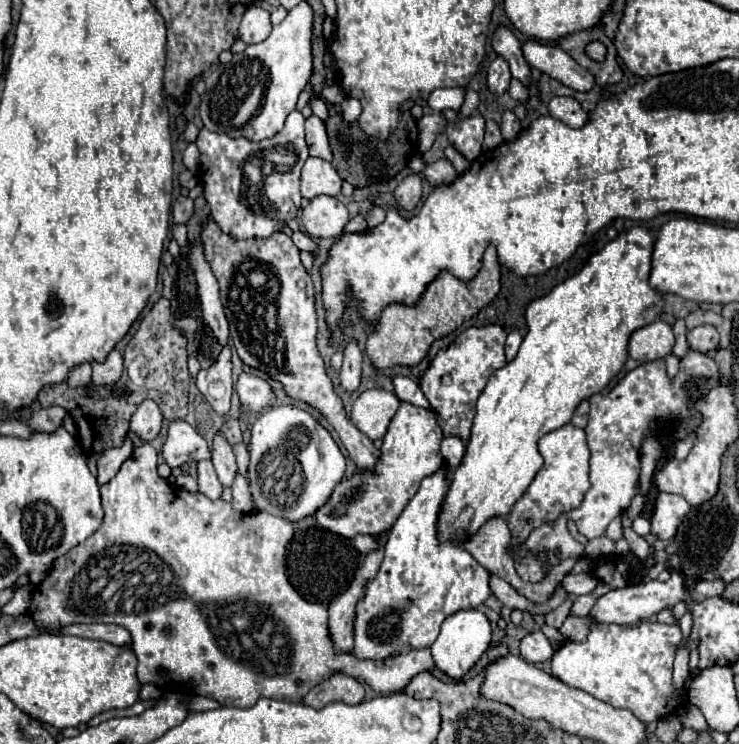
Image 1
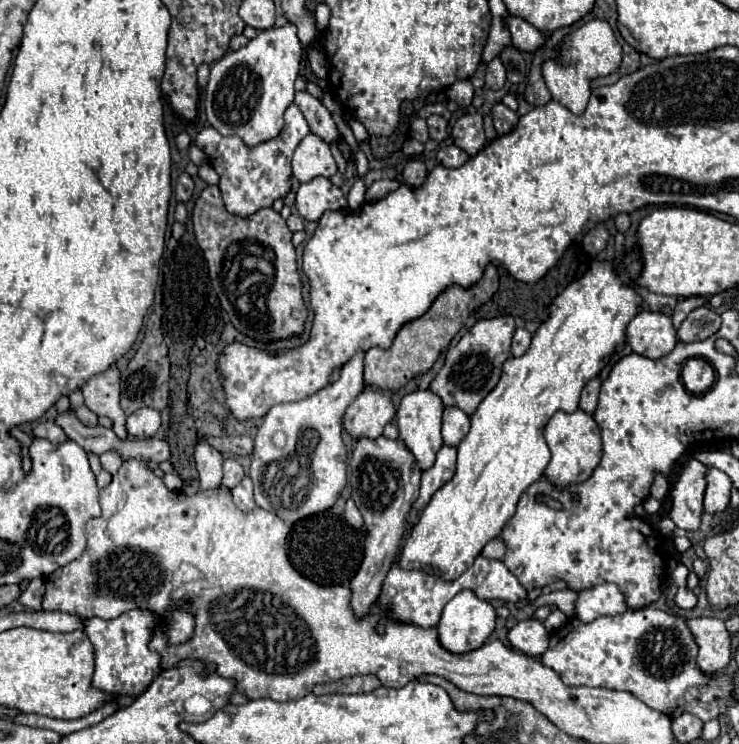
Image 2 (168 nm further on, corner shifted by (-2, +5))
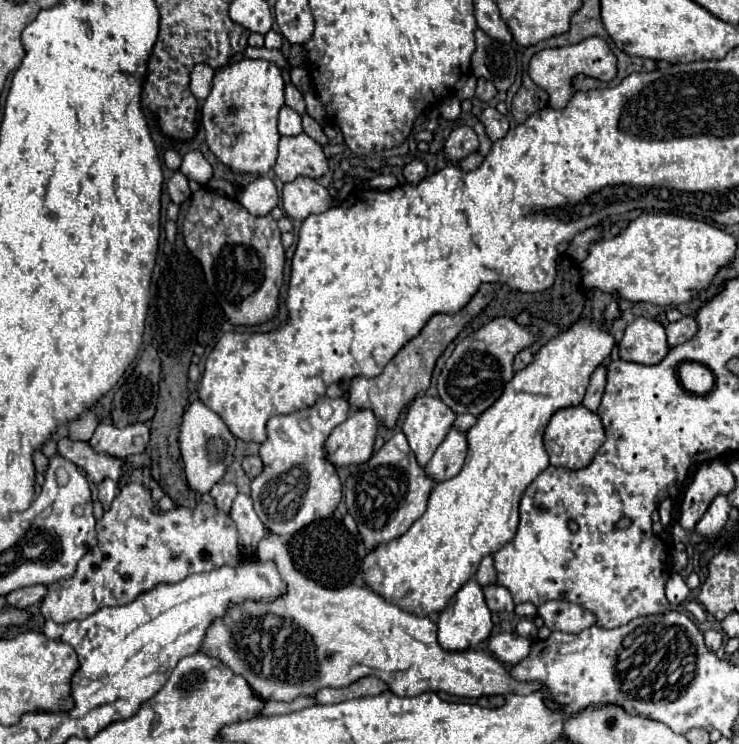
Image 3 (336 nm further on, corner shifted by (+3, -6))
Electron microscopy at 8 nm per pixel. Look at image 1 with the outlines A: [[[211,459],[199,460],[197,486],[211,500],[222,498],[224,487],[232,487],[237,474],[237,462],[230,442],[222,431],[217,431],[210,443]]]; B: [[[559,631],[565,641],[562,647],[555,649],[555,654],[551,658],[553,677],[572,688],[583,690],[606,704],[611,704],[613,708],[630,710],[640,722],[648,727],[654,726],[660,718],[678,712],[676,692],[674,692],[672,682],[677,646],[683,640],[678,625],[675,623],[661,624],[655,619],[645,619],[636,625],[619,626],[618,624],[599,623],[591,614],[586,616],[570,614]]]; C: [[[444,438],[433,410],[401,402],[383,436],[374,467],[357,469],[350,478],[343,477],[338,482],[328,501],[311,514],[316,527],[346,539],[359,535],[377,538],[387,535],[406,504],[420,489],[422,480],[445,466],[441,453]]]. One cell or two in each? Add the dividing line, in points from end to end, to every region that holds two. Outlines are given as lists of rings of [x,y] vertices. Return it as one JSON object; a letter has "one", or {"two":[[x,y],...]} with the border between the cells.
{"A":{"two":[[211,459],[215,474],[223,487]]},"B":{"two":[[599,623],[590,628],[584,640],[565,641]]},"C":"one"}

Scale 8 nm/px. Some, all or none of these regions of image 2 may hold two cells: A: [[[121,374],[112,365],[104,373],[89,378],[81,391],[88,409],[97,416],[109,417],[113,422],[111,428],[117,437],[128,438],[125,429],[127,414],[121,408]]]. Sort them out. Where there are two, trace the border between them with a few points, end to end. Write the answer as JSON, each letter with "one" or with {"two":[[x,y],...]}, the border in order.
{"A":"one"}

